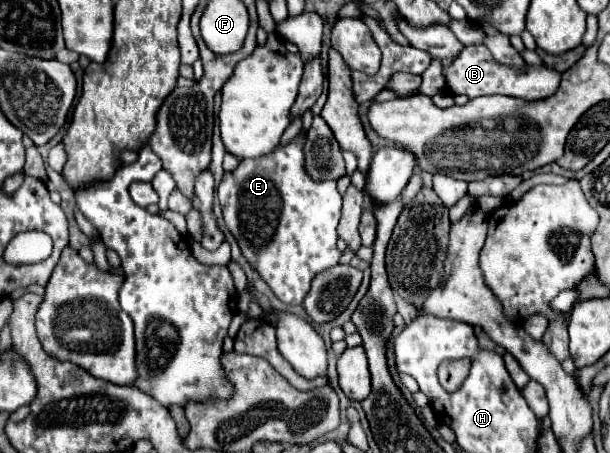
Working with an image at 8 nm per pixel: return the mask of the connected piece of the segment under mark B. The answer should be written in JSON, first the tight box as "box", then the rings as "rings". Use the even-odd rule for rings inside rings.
{"box":[443,45,561,101],"rings":[[[469,45],[465,47],[457,59],[453,59],[451,65],[443,67],[443,77],[445,77],[445,85],[453,95],[467,95],[469,99],[479,97],[479,95],[511,95],[511,97],[521,97],[527,101],[533,99],[545,99],[551,97],[561,81],[561,74],[547,67],[547,65],[531,65],[531,67],[523,67],[523,69],[513,69],[513,67],[505,67],[493,61],[493,55],[489,53],[489,49],[485,49],[483,45]]]}

